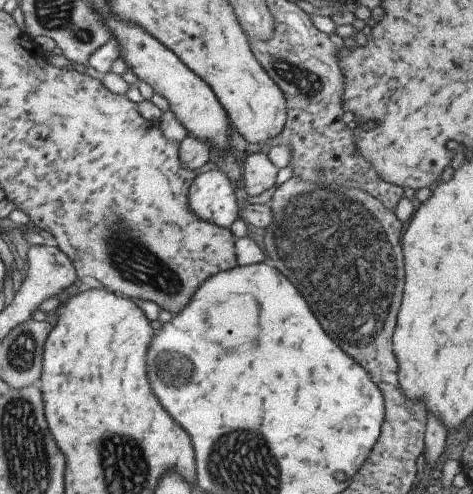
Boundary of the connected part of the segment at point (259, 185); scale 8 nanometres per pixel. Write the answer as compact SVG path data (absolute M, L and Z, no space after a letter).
M264 153L249 155L242 167L243 191L252 196L262 193L274 183L277 170Z

